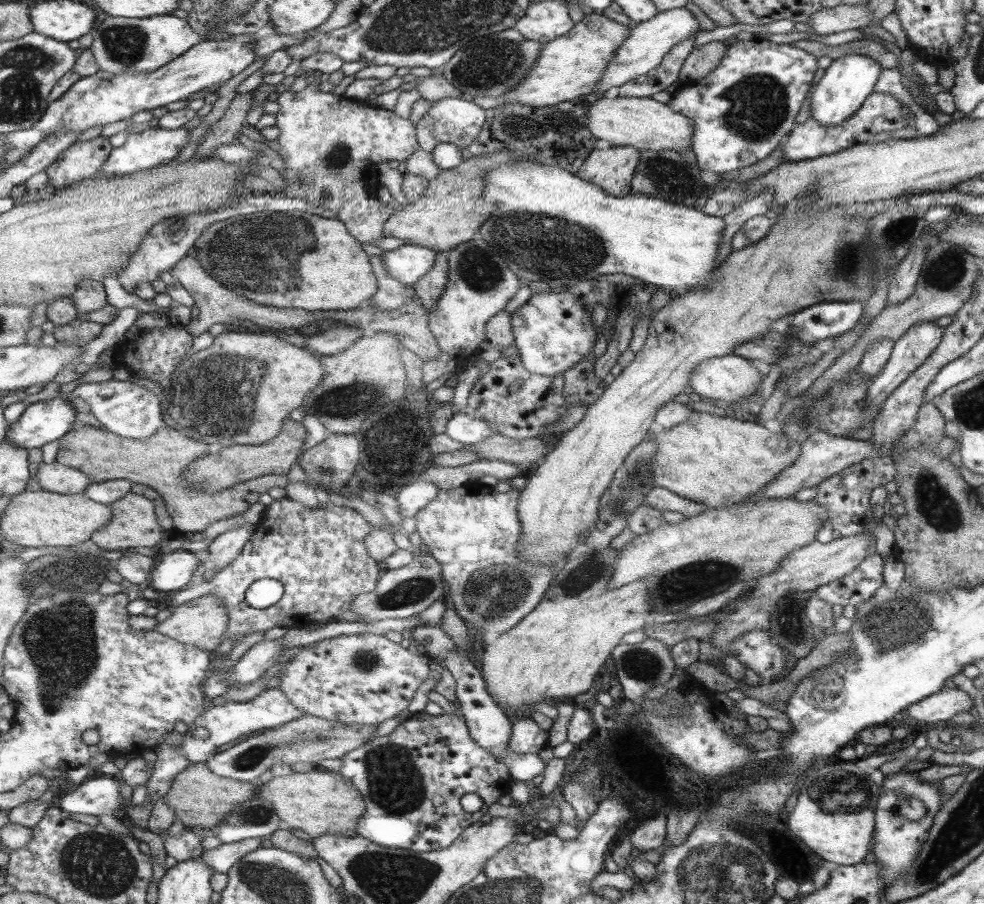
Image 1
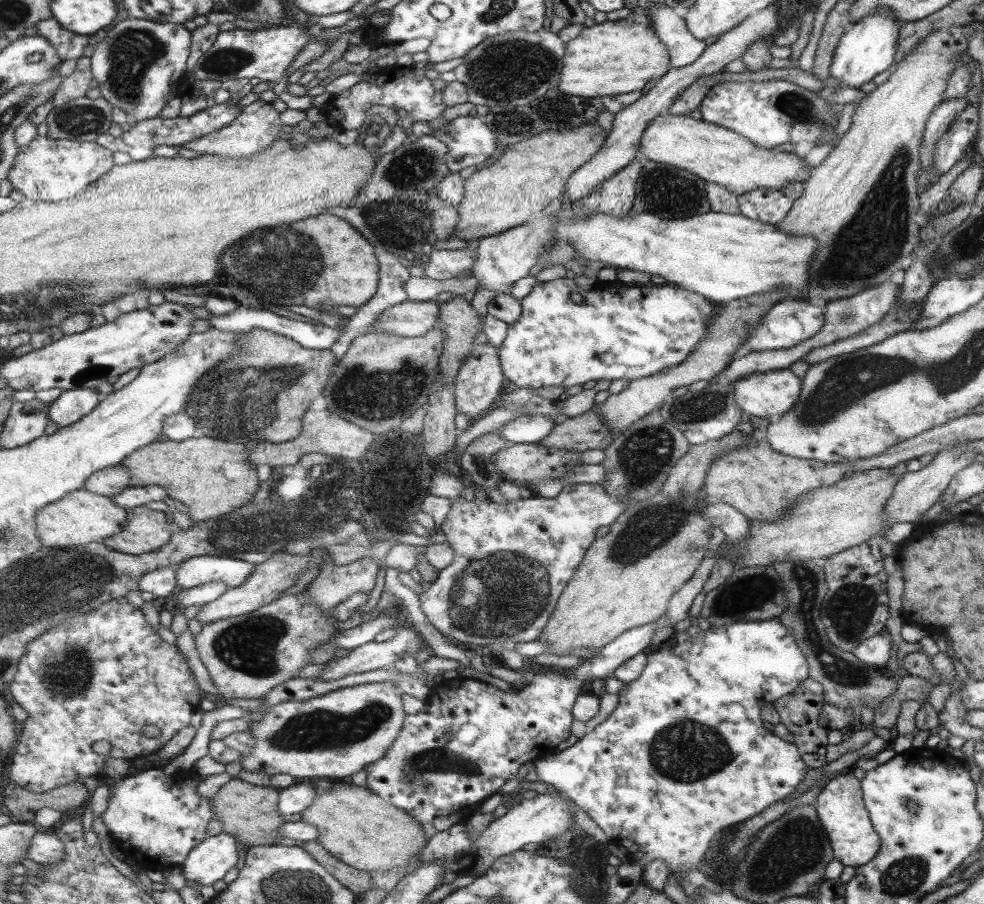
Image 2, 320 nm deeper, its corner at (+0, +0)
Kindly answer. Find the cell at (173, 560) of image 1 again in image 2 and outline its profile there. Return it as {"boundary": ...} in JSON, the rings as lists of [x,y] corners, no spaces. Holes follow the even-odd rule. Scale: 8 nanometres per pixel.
{"boundary":[[[205,555],[190,558],[183,562],[179,567],[178,572],[178,585],[183,589],[193,588],[195,586],[201,586],[209,582],[223,581],[228,584],[228,588],[237,588],[245,582],[254,573],[256,565],[252,562],[247,562],[239,558],[217,556],[217,555]]]}

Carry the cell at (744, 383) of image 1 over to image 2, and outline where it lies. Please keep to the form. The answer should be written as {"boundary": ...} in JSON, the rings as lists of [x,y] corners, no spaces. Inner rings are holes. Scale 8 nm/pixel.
{"boundary":[[[787,369],[768,370],[767,372],[754,372],[745,378],[731,382],[734,388],[735,402],[738,407],[759,418],[767,420],[776,419],[788,412],[799,400],[803,383],[796,374]]]}

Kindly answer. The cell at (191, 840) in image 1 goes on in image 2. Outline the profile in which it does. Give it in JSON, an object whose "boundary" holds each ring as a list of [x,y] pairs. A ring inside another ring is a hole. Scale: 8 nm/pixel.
{"boundary":[[[155,765],[139,774],[130,773],[114,786],[109,782],[108,786],[113,790],[102,818],[115,846],[145,870],[165,872],[168,867],[185,863],[192,850],[208,838],[205,828],[211,820],[216,819],[211,798],[203,797],[197,792],[200,783],[198,778],[199,774],[193,770],[167,775],[161,765]]]}

